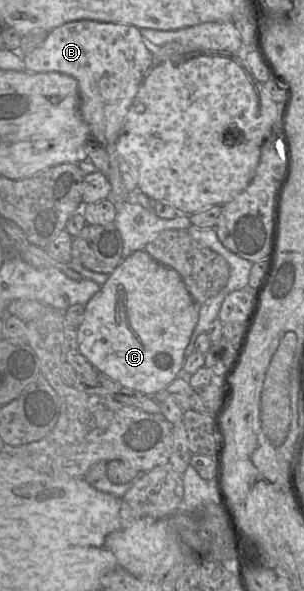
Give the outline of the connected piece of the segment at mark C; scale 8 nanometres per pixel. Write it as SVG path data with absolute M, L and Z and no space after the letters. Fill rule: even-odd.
M145 249L135 251L128 257L123 258L118 267L109 275L106 283L101 286L100 290L85 305L84 319L77 329L78 351L84 355L101 374L120 384L122 387L146 396L153 396L165 390L172 381L180 376L180 371L184 363L184 352L198 322L199 308L200 305L192 299L185 284L175 270L155 261Z

